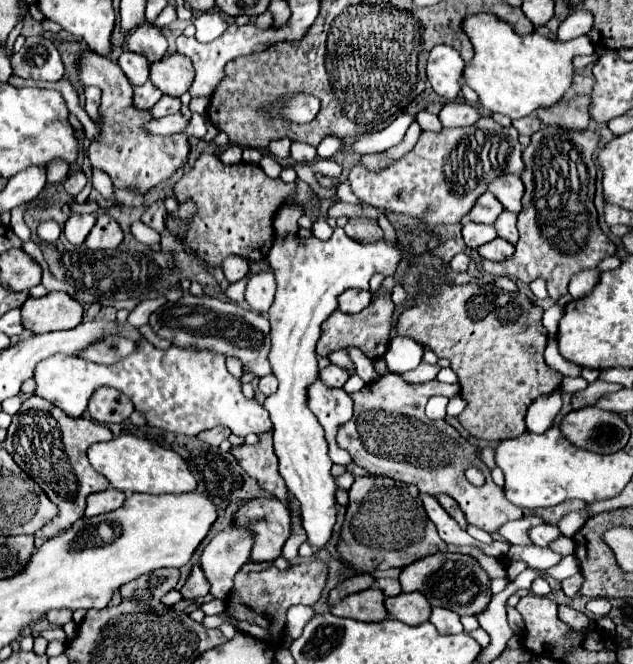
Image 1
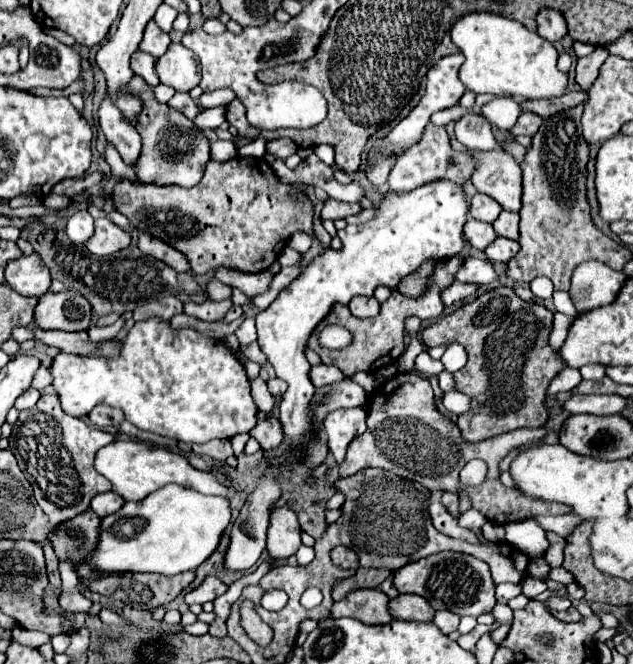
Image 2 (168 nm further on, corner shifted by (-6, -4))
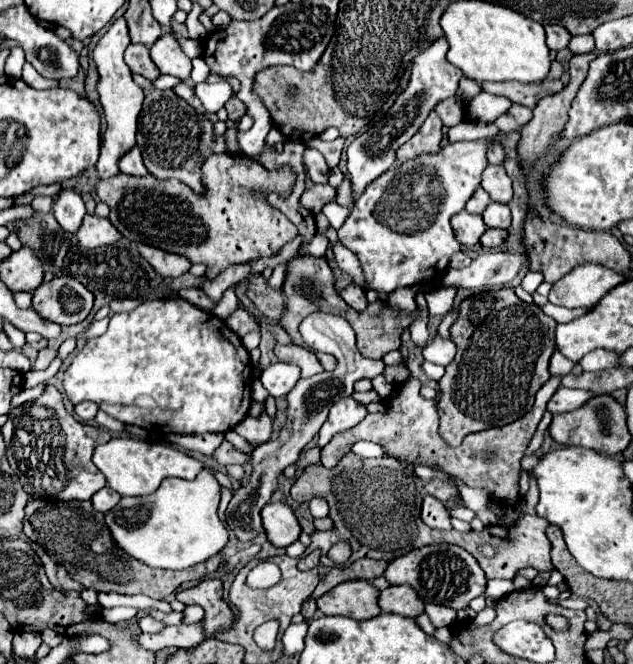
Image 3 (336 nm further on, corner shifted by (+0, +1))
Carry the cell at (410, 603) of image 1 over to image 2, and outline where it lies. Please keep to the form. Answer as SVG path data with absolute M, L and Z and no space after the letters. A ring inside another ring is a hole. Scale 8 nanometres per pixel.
M401 594L389 602L389 612L397 620L409 620L409 622L431 622L435 616L435 610L431 604L417 596L417 594Z

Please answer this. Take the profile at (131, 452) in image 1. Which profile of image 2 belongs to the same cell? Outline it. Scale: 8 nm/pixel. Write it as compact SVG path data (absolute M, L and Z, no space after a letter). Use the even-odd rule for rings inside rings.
M117 440L109 446L101 448L95 456L95 468L113 484L113 490L123 496L125 500L139 502L157 488L163 488L165 484L179 484L191 490L197 490L201 494L219 494L227 496L225 488L209 474L193 468L181 454L173 454L163 448L151 448L143 442L131 442L131 440Z

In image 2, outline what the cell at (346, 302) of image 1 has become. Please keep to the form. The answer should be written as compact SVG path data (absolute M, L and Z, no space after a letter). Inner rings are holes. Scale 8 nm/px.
M357 296L357 298L353 298L349 302L349 310L357 318L371 318L371 316L377 316L379 314L379 302L373 296L371 298Z

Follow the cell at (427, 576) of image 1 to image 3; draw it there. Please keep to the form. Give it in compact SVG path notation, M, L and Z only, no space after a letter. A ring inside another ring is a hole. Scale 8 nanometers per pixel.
M449 543L419 547L399 559L393 559L385 569L385 579L391 585L403 585L403 583L411 585L423 603L437 603L451 607L455 611L465 609L471 599L483 595L487 585L487 577L479 567L479 563L475 561L475 557L465 549Z

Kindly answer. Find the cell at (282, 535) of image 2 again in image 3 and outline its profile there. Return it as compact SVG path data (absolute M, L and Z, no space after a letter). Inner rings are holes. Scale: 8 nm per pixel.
M267 503L261 511L267 539L275 547L287 547L299 539L301 527L293 509L285 503Z

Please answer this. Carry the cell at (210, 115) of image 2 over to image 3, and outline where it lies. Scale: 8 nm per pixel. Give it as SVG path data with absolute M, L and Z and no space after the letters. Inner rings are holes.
M219 81L213 85L199 83L199 85L195 85L195 93L209 113L217 113L233 97L233 89L227 81Z

